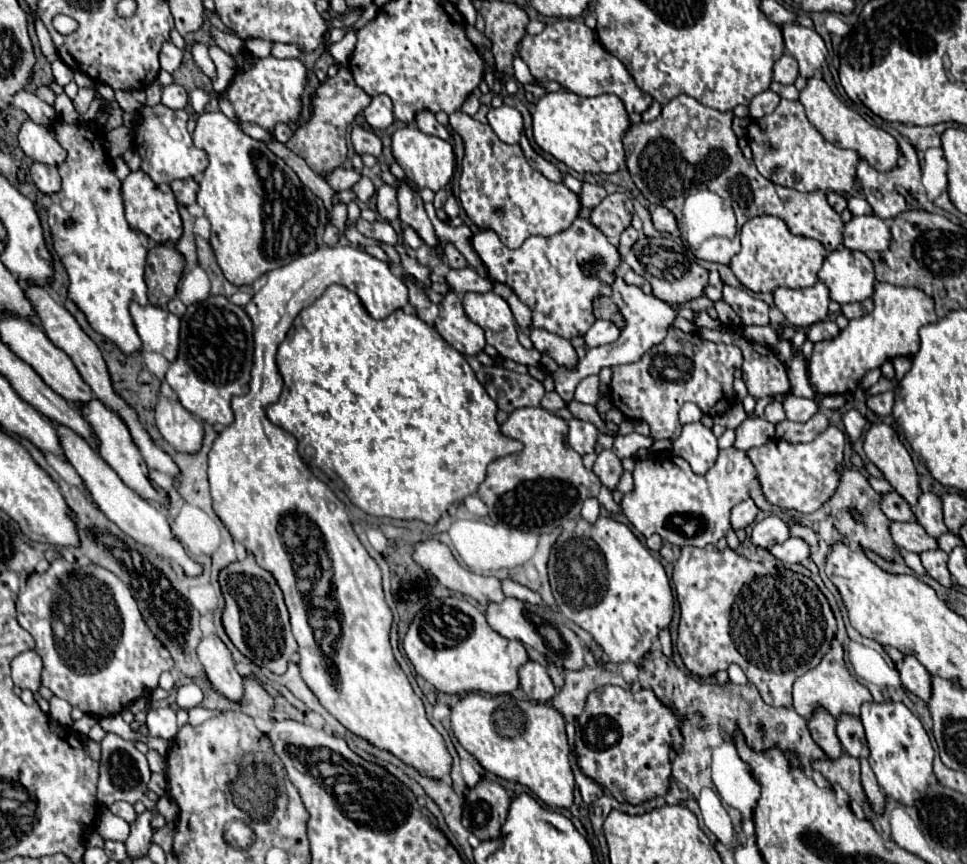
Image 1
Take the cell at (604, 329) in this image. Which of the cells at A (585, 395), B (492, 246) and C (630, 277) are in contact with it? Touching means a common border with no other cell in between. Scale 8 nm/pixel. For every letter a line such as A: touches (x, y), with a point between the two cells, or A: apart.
A: apart
B: touches (589, 328)
C: apart

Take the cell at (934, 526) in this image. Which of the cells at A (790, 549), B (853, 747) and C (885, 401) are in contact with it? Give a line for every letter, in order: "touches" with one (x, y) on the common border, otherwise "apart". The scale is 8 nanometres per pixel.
A: apart
B: apart
C: apart

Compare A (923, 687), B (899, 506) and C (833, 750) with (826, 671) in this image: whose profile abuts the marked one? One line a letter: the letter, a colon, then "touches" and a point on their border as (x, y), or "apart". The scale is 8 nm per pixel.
A: apart
B: apart
C: touches (823, 710)

